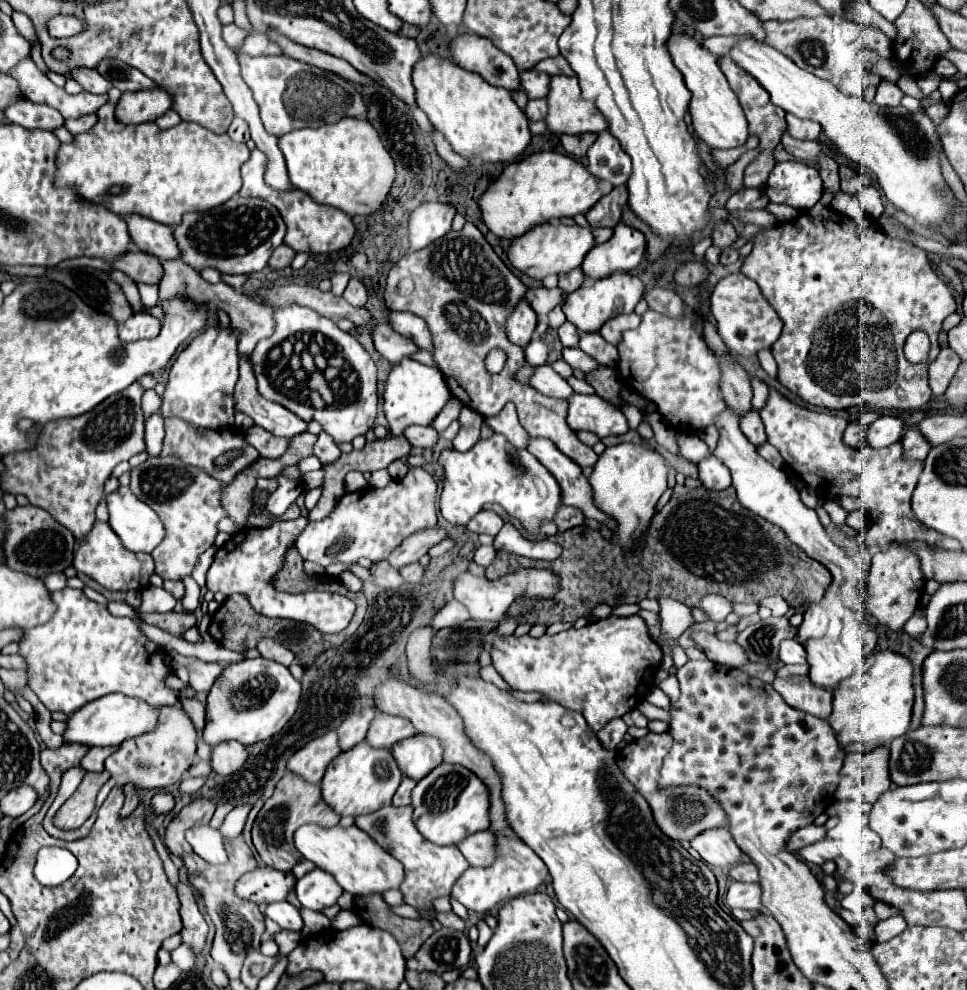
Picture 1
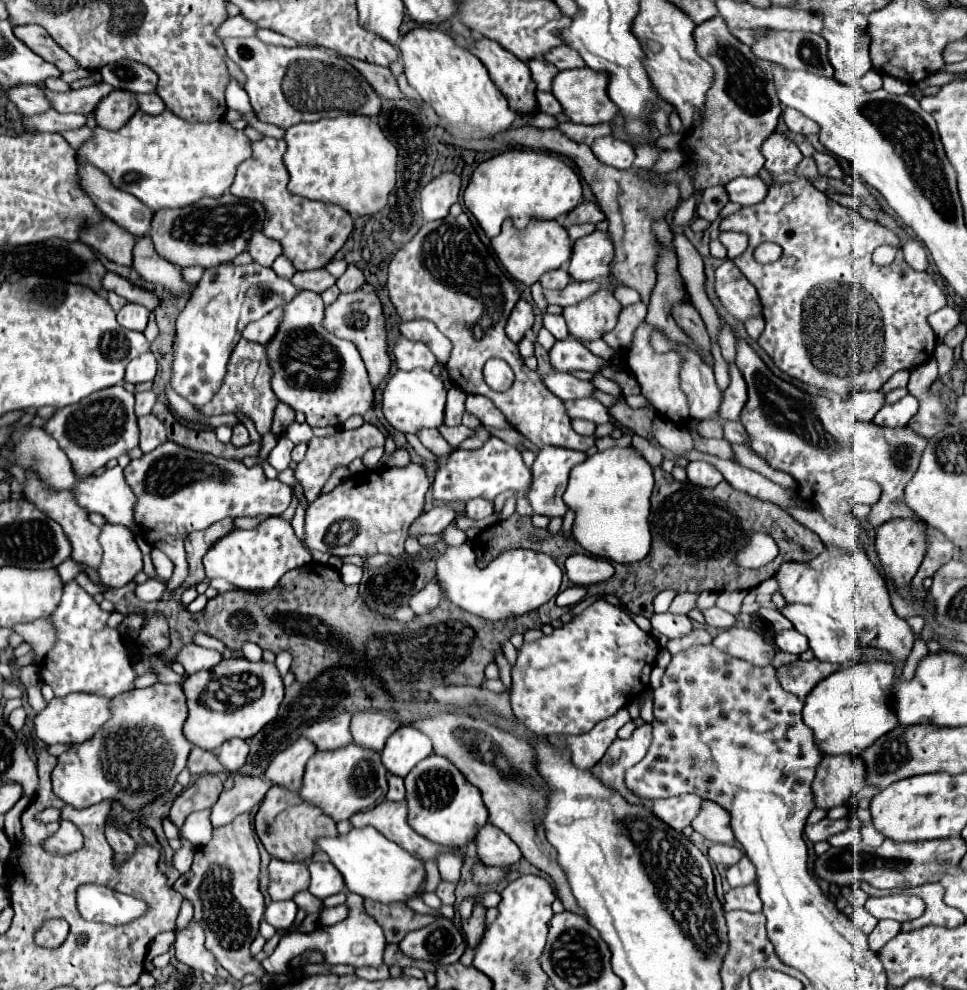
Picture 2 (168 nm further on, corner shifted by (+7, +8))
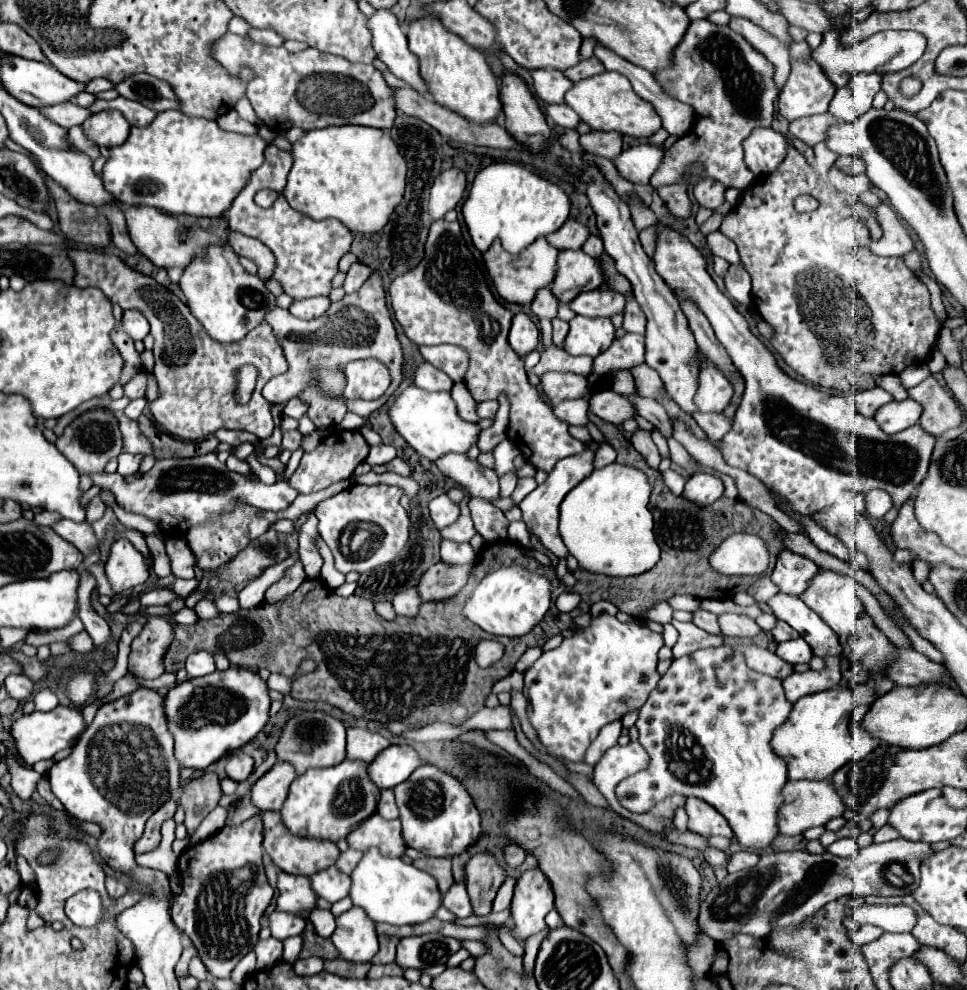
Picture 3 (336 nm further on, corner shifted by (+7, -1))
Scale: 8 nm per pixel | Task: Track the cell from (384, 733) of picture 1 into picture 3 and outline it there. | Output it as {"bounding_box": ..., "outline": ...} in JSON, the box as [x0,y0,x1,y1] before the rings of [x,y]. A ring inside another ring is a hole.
{"bounding_box":[346,726,390,762],"outline":[[[358,726],[356,728],[348,728],[346,752],[348,752],[350,760],[370,762],[388,746],[390,746],[390,742],[378,732],[372,732],[368,728],[358,728]]]}

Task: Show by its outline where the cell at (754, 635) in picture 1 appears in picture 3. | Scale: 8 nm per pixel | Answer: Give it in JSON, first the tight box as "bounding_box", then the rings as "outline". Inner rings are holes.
{"bounding_box":[772,622,800,642],"outline":[[[776,622],[776,626],[772,628],[772,636],[774,636],[774,640],[776,642],[784,642],[784,640],[792,640],[792,638],[798,638],[800,634],[792,628],[792,626],[788,626],[788,624],[784,624],[784,622]]]}

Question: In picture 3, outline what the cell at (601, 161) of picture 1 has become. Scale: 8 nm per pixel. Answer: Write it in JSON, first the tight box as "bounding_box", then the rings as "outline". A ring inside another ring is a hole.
{"bounding_box":[614,144,664,184],"outline":[[[638,144],[628,150],[622,150],[614,158],[618,174],[632,184],[648,184],[650,176],[658,170],[664,160],[664,150],[652,144]]]}

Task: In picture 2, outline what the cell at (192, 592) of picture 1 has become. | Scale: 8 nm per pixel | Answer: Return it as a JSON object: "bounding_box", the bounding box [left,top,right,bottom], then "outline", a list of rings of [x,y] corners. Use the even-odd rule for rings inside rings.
{"bounding_box":[152,547,174,581],"outline":[[[156,547],[152,549],[152,563],[154,563],[154,569],[158,573],[158,577],[162,581],[168,581],[172,577],[172,571],[174,571],[174,563],[160,551],[156,551]]]}

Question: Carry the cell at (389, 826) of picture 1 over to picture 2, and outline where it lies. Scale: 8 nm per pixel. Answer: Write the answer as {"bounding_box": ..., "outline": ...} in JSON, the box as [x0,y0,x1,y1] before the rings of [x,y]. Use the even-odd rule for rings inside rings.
{"bounding_box":[350,801,458,861],"outline":[[[382,801],[374,809],[360,811],[356,813],[350,823],[354,827],[374,827],[378,829],[386,839],[398,843],[402,849],[406,849],[410,855],[426,861],[426,859],[436,859],[436,853],[440,851],[458,851],[452,847],[442,847],[426,837],[418,835],[406,821],[406,801],[392,803],[392,801]]]}

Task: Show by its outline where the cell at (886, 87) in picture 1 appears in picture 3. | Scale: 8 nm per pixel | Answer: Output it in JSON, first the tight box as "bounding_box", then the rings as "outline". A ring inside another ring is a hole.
{"bounding_box":[830,74,880,122],"outline":[[[856,74],[844,88],[836,90],[834,100],[830,102],[830,114],[852,122],[860,118],[868,108],[872,108],[872,100],[880,90],[880,74]]]}

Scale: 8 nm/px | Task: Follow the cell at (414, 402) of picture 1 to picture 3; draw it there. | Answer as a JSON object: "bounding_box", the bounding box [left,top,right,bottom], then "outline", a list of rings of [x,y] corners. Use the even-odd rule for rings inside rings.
{"bounding_box":[388,384,480,460],"outline":[[[410,384],[400,396],[396,396],[394,404],[388,410],[388,418],[394,430],[408,442],[408,446],[412,446],[420,456],[428,460],[436,460],[446,452],[466,454],[480,434],[480,428],[476,424],[464,422],[458,416],[450,392],[428,392],[416,388],[414,384]]]}

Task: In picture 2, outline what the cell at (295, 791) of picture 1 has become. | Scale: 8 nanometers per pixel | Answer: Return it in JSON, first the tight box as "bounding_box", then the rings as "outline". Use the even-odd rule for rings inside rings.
{"bounding_box":[254,785,336,861],"outline":[[[272,785],[266,793],[256,817],[254,817],[256,835],[260,837],[266,851],[282,861],[310,861],[316,849],[316,839],[320,837],[336,837],[336,823],[324,815],[320,809],[304,803],[298,793],[290,793],[284,787]]]}

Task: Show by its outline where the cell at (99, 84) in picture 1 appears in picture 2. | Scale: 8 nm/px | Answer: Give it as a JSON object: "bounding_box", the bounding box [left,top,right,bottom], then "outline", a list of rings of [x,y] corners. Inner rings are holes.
{"bounding_box":[14,25,78,71],"outline":[[[20,25],[14,27],[14,35],[26,43],[36,55],[46,59],[48,63],[54,63],[60,71],[74,71],[78,69],[78,63],[60,47],[54,43],[54,39],[44,31],[40,25]]]}

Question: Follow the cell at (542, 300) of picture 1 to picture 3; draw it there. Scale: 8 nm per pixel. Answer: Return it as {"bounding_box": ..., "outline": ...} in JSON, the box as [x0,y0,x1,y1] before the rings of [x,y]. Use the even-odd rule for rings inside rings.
{"bounding_box":[568,288,624,318],"outline":[[[602,288],[580,292],[572,302],[568,302],[568,308],[572,308],[576,314],[582,314],[582,316],[608,316],[610,318],[624,310],[624,296],[620,292],[602,290]]]}

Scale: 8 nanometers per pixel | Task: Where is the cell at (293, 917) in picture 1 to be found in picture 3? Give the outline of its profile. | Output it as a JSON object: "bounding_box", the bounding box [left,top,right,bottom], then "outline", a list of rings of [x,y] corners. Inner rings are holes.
{"bounding_box":[268,910,306,940],"outline":[[[274,910],[274,912],[268,916],[268,926],[270,926],[274,938],[286,940],[286,938],[290,938],[290,936],[300,934],[300,932],[304,930],[306,922],[304,922],[298,914]]]}

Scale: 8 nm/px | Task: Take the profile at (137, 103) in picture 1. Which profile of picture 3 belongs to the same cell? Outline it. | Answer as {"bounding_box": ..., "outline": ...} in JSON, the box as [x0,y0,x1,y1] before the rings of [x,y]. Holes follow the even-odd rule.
{"bounding_box":[82,110,130,148],"outline":[[[104,110],[92,114],[82,126],[90,140],[106,148],[122,144],[130,134],[130,124],[118,110]]]}

